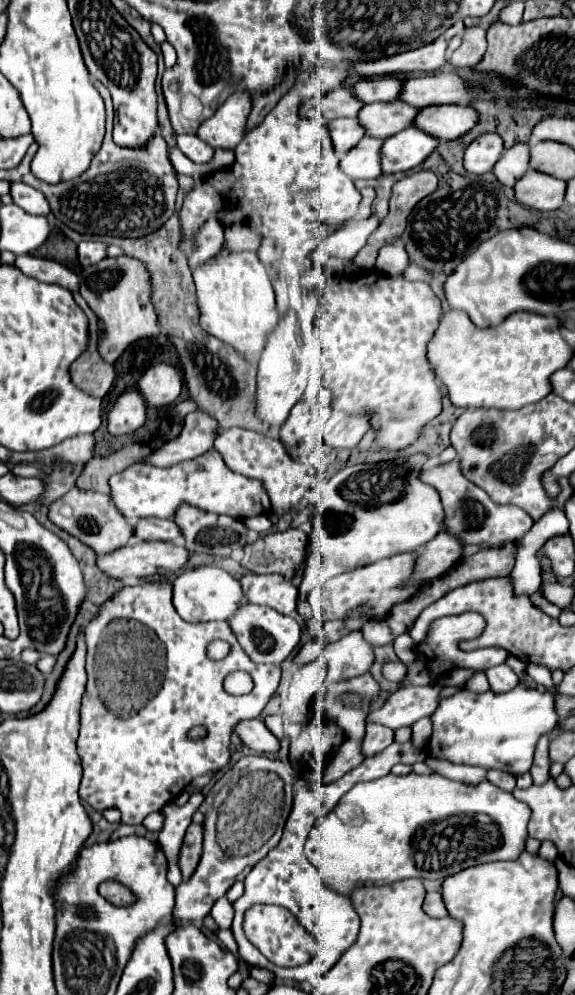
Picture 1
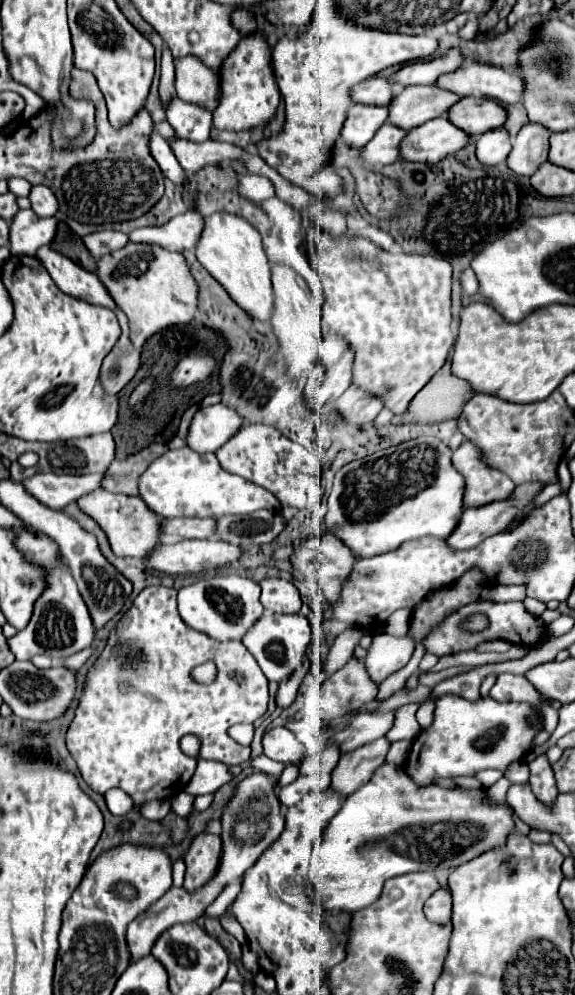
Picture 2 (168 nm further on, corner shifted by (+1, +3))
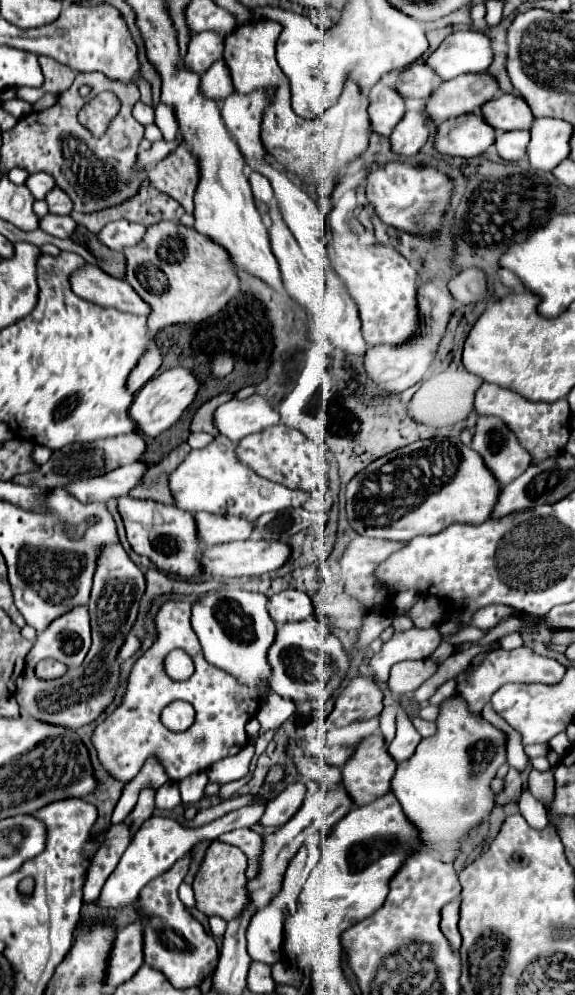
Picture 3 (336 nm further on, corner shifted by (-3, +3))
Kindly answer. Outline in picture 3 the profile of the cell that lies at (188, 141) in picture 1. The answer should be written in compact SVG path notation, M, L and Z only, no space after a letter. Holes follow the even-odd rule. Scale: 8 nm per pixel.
M139 103L133 107L133 117L139 121L139 123L153 123L153 107L145 105L145 103Z

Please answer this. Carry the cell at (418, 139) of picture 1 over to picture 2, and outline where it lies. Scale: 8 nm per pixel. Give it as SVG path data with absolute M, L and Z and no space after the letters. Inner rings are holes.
M437 117L411 129L403 137L399 157L413 163L439 163L447 155L463 149L467 139L469 135L465 131L451 125L445 117Z

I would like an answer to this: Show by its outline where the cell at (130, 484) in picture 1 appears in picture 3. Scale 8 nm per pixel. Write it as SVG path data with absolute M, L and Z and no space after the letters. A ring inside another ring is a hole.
M219 435L205 449L193 449L185 461L171 473L171 493L177 501L177 507L197 513L209 511L219 515L237 515L249 521L255 521L259 515L267 511L283 511L289 507L301 507L311 493L283 487L281 483L273 483L269 479L259 477L251 467L239 463L235 455L237 443Z

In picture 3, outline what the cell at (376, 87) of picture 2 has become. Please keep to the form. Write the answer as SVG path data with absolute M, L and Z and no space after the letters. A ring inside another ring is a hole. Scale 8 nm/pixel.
M413 63L405 71L401 71L397 91L405 97L429 99L437 83L439 77L435 75L435 71L431 71L431 67L427 67L427 63Z

